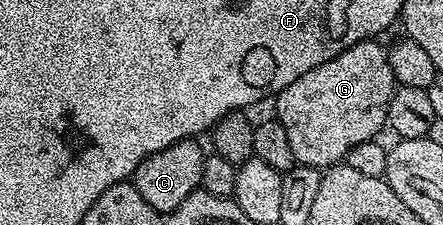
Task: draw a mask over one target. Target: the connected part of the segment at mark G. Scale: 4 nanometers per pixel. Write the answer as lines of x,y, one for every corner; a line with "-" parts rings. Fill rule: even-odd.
378,40
362,41
353,47
343,49
329,63
321,63
321,67
313,67
313,71
305,71
301,79
293,79
289,87
274,94
274,118
285,127
286,138
296,162
311,165
320,171
338,165
346,158
347,153
357,143
376,140
379,132
387,125
387,112
391,96
395,94
397,82
393,75
393,67
389,67
387,49
379,46

